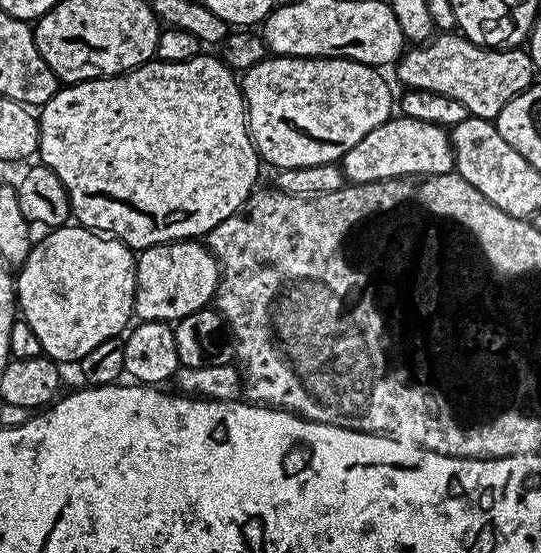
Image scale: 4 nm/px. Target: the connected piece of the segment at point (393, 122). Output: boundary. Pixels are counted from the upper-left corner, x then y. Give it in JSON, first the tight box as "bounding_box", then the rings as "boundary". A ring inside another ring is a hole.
{"bounding_box":[341,116,455,183],"boundary":[[[392,116],[388,118],[385,124],[381,124],[377,128],[373,128],[373,132],[369,132],[369,136],[365,136],[365,140],[360,140],[357,144],[353,144],[353,148],[349,148],[349,152],[341,159],[343,168],[343,177],[348,183],[357,182],[384,182],[387,178],[411,178],[412,176],[426,176],[428,174],[450,174],[455,168],[455,153],[451,147],[451,135],[444,127],[437,124],[425,124],[425,120],[413,120],[412,118],[404,118],[402,116]]]}

